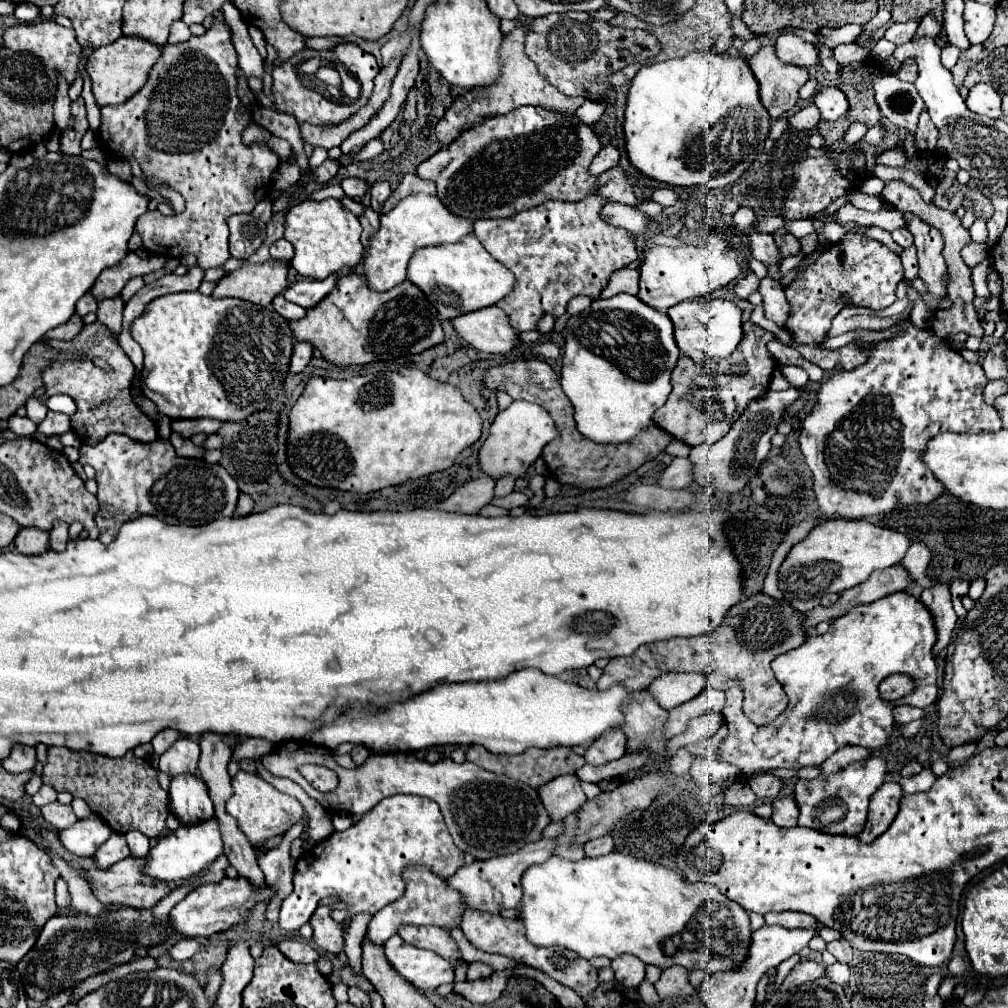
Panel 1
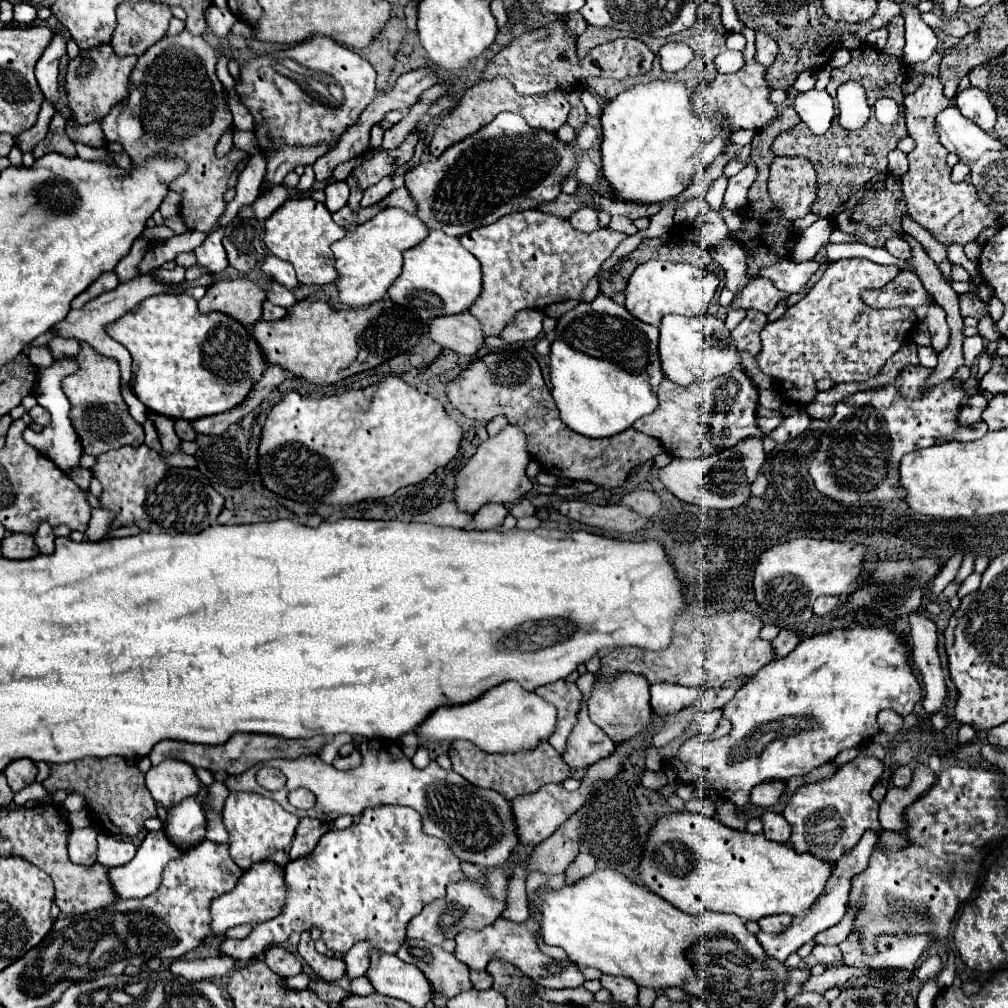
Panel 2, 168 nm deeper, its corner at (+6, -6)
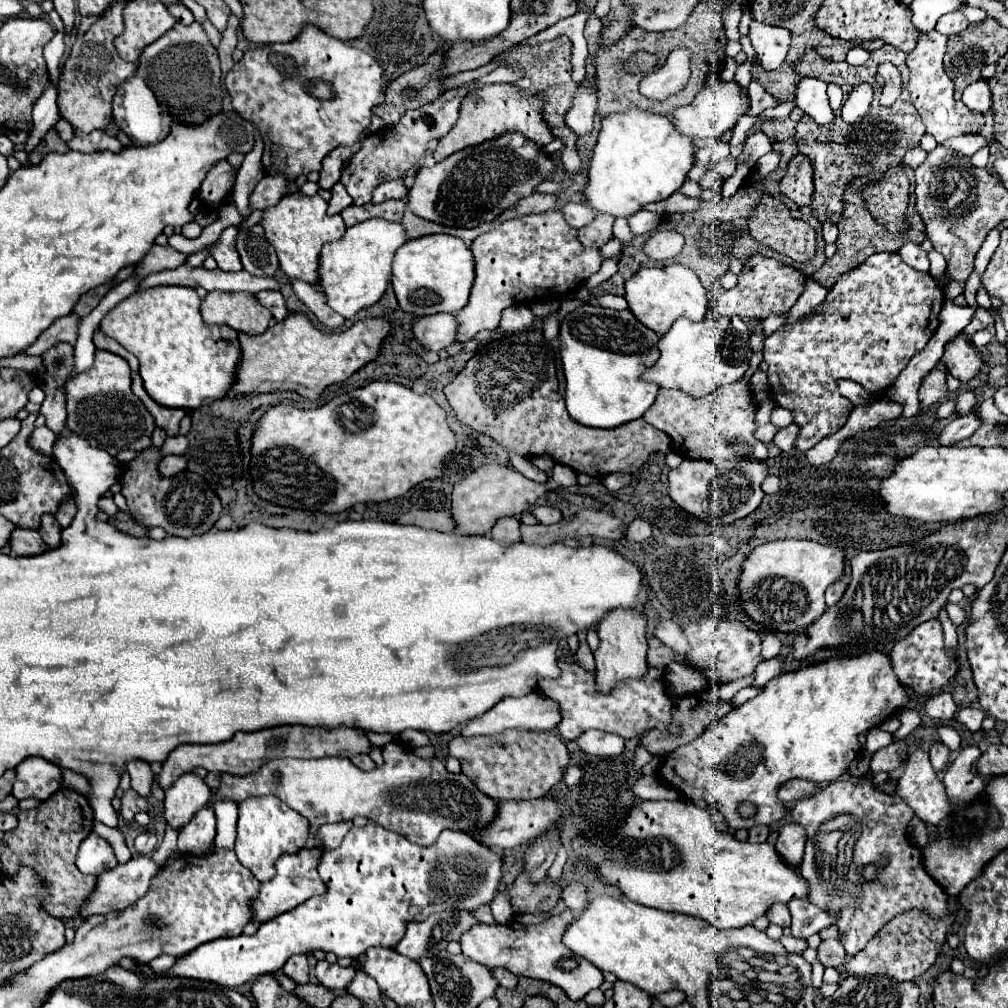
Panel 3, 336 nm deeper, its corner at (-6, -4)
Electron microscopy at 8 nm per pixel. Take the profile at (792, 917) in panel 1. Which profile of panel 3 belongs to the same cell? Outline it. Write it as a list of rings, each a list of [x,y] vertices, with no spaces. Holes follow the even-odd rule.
[[[773,905],[773,909],[767,911],[765,915],[767,915],[769,923],[775,923],[783,929],[789,929],[789,925],[791,925],[791,915],[789,915],[787,905]]]

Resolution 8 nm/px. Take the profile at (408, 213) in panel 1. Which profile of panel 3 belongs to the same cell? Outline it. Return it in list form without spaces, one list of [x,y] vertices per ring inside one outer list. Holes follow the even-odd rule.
[[[367,219],[359,225],[353,225],[345,231],[343,239],[329,241],[323,245],[319,253],[319,281],[317,285],[323,289],[327,305],[351,319],[357,311],[375,305],[389,281],[391,281],[391,261],[395,249],[407,241],[405,229],[401,223],[391,223],[385,219]]]

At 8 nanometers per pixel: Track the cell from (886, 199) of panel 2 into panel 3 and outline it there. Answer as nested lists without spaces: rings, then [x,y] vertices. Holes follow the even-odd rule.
[[[853,183],[853,187],[847,191],[845,209],[843,209],[843,215],[841,215],[841,219],[839,219],[839,223],[837,223],[837,227],[839,227],[839,237],[837,237],[837,243],[835,243],[835,245],[837,245],[837,253],[835,253],[831,259],[827,259],[827,261],[811,275],[811,279],[813,279],[815,283],[819,283],[819,285],[831,289],[839,275],[843,275],[843,273],[851,271],[853,267],[861,265],[863,261],[865,261],[867,257],[871,257],[873,253],[879,253],[879,251],[897,253],[897,251],[903,247],[903,243],[907,243],[907,241],[915,241],[915,243],[921,245],[923,239],[925,239],[925,225],[923,225],[919,213],[907,213],[907,217],[909,217],[909,223],[911,223],[911,225],[909,225],[909,229],[907,229],[905,233],[899,233],[899,235],[887,233],[873,217],[863,217],[863,201],[861,201],[861,197],[857,195],[857,183]]]

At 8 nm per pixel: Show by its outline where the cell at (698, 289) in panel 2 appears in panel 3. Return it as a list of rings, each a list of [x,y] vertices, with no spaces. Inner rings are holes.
[[[677,263],[663,265],[663,267],[643,267],[639,269],[627,283],[625,283],[625,299],[629,303],[629,311],[649,329],[663,335],[669,331],[675,319],[687,317],[691,321],[703,321],[709,299],[707,291],[701,285],[699,277]]]

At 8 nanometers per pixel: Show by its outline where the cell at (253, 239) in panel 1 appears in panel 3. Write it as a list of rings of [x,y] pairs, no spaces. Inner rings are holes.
[[[261,225],[241,229],[241,233],[237,235],[237,251],[239,251],[239,257],[241,257],[243,269],[251,275],[273,277],[279,269],[275,249],[265,239]]]

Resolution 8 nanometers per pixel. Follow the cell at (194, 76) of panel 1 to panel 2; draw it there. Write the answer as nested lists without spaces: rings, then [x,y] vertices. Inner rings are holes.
[[[183,31],[175,37],[163,37],[161,41],[151,47],[151,51],[145,51],[131,73],[131,87],[127,103],[115,105],[109,115],[101,121],[101,127],[105,131],[105,139],[109,143],[121,143],[125,153],[131,157],[133,165],[139,167],[141,163],[147,163],[147,157],[169,157],[169,159],[183,159],[189,169],[187,173],[179,175],[175,181],[169,183],[169,189],[181,195],[181,219],[187,225],[187,229],[193,231],[205,231],[205,241],[195,249],[197,265],[209,269],[211,273],[221,273],[227,267],[227,255],[222,245],[224,237],[223,227],[219,225],[221,215],[225,213],[227,201],[225,191],[229,187],[237,185],[237,179],[241,171],[249,163],[249,155],[239,149],[231,149],[227,155],[217,157],[215,145],[221,139],[225,131],[233,129],[233,115],[223,99],[223,85],[215,75],[215,63],[217,63],[219,51],[207,43],[205,39],[193,37],[189,31]]]

